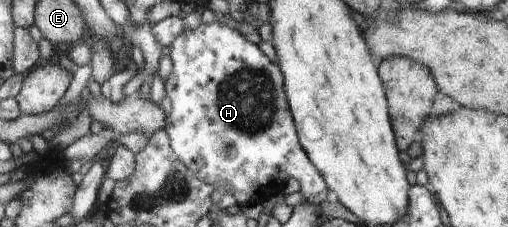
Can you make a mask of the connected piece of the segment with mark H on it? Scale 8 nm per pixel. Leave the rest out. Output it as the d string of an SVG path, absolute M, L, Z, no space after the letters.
M216 19L209 25L201 23L196 29L177 36L170 45L169 56L173 71L164 81L164 88L171 99L171 111L167 114L165 130L175 155L195 177L211 185L220 182L230 187L214 191L214 209L262 204L275 193L275 187L287 179L295 179L299 183L308 203L320 204L331 198L325 177L315 167L298 138L293 112L283 91L281 68L271 63L257 45L249 43L236 27L223 25Z

